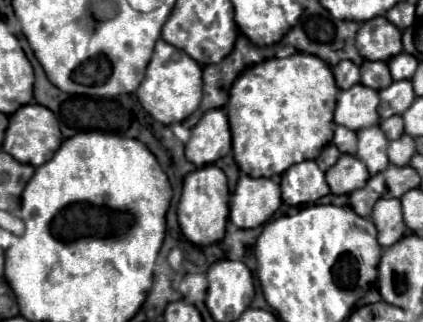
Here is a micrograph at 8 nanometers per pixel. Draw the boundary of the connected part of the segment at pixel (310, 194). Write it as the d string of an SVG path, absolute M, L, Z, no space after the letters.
M303 161L281 175L281 193L287 205L307 205L329 195L329 185L315 161Z

